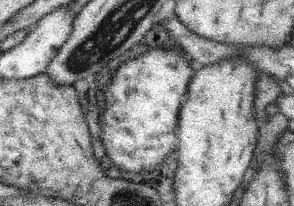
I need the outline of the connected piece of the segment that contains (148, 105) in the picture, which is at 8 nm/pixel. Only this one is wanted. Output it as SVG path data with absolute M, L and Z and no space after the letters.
M159 46L120 65L108 90L101 96L105 110L101 115L101 140L106 156L112 160L114 166L127 172L150 172L152 168L165 162L167 154L177 150L179 110L194 73L191 59L188 59L184 52Z

